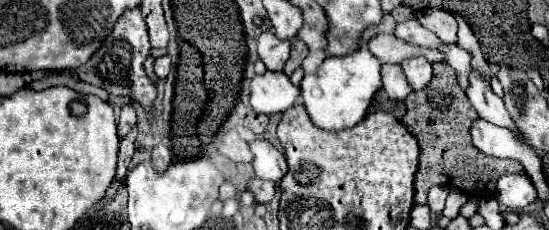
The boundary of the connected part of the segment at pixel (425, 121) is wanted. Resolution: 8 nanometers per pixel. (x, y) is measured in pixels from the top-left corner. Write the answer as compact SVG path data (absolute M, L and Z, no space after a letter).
M441 62L433 64L433 80L427 88L419 90L419 108L403 116L403 124L417 138L421 146L419 170L415 176L415 204L427 204L427 192L431 186L455 186L469 198L493 198L495 184L505 174L525 174L525 168L517 160L485 156L471 144L469 126L479 116L465 92L455 80L455 70Z

